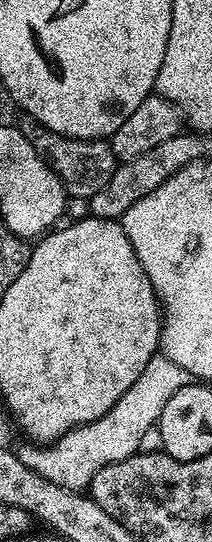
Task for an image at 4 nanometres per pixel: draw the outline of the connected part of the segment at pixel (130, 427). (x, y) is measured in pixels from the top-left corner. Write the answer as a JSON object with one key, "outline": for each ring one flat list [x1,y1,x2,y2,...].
{"outline":[[156,353,149,364,145,364,145,372,137,376,133,388,129,388,129,392,125,392,125,396,121,396,121,400,117,400,117,404,113,404,105,416,84,426,66,430,50,444,18,447,17,453,29,463,33,472,45,476,45,480,53,480,53,484,61,484,70,490,86,491,93,476,97,476,103,466,135,455,141,444,141,436,158,423,165,404,169,404,173,395,181,392,181,388,188,386,191,381,191,374,185,372,185,368,173,364,173,360,166,358,163,353]]}

